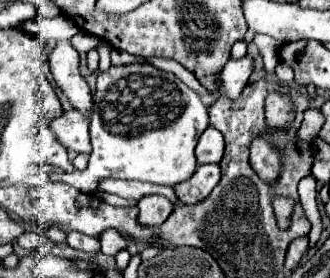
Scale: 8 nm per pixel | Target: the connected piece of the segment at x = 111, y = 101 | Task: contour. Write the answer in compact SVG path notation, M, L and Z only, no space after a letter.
M140 63L110 67L108 71L98 75L96 93L92 97L92 113L90 113L92 153L88 167L80 173L78 171L52 173L48 181L64 183L86 193L96 193L98 183L104 179L136 179L136 181L150 181L150 183L172 187L194 175L196 171L194 147L206 127L208 127L208 109L204 107L200 95L188 89L176 75Z

